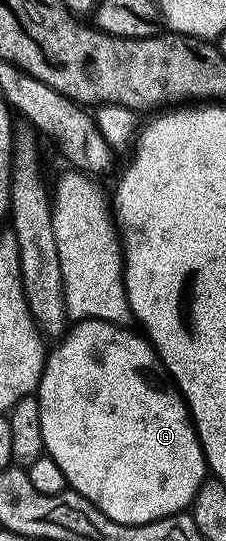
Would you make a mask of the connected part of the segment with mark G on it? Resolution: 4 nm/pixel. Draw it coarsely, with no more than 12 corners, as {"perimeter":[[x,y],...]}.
{"perimeter":[[77,321],[37,390],[46,456],[117,523],[209,470],[142,332]]}

